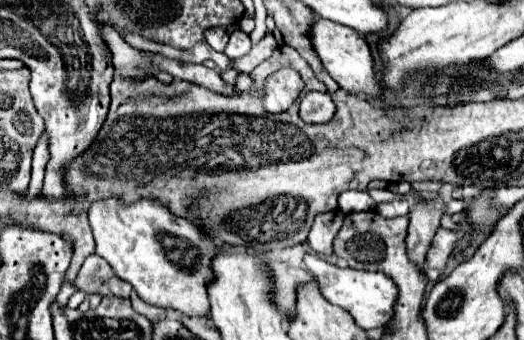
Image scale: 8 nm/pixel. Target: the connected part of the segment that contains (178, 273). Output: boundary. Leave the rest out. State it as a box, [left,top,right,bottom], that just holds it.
[90,199,214,317]

